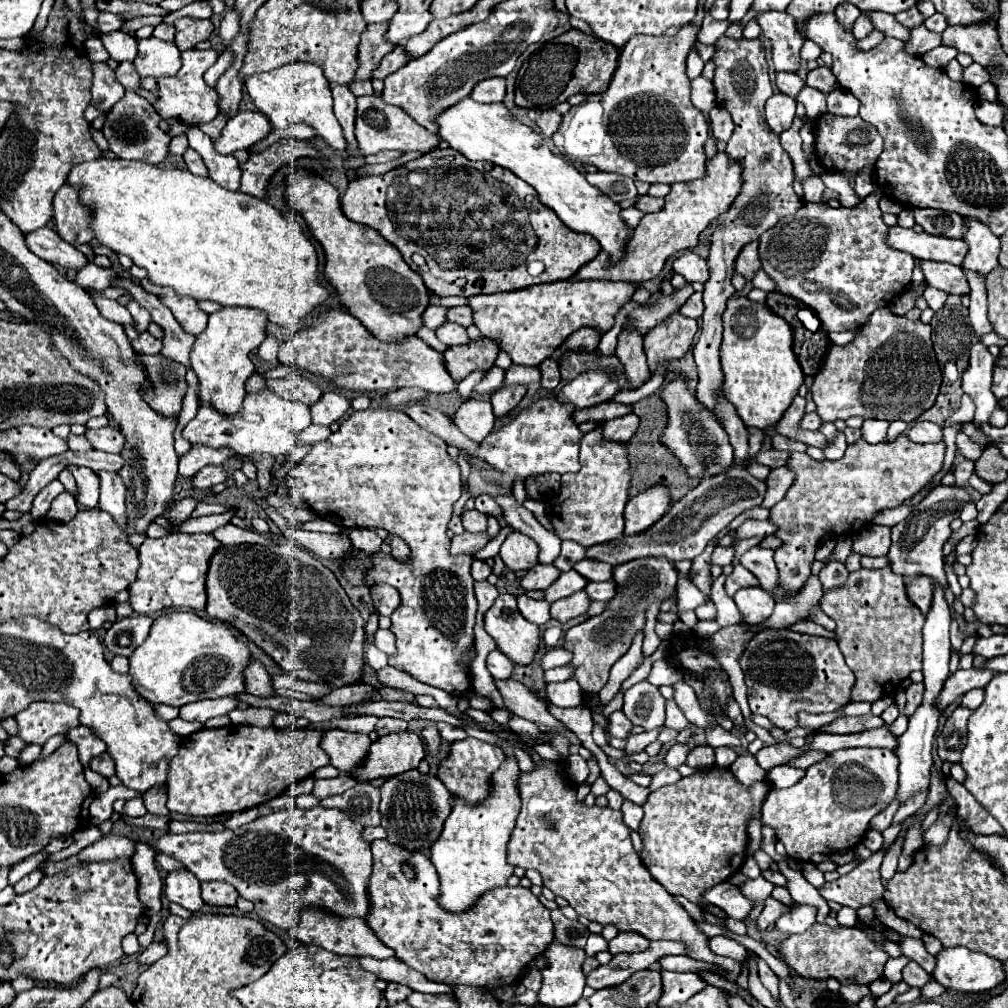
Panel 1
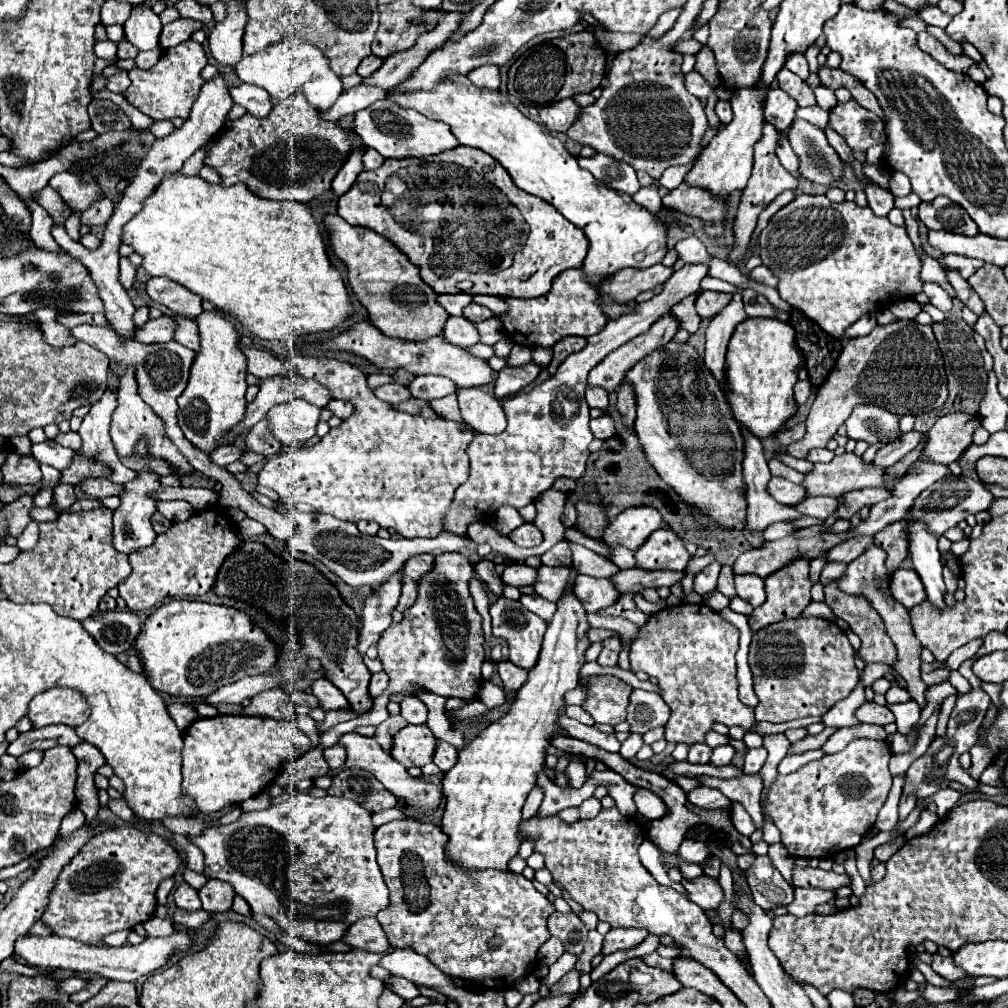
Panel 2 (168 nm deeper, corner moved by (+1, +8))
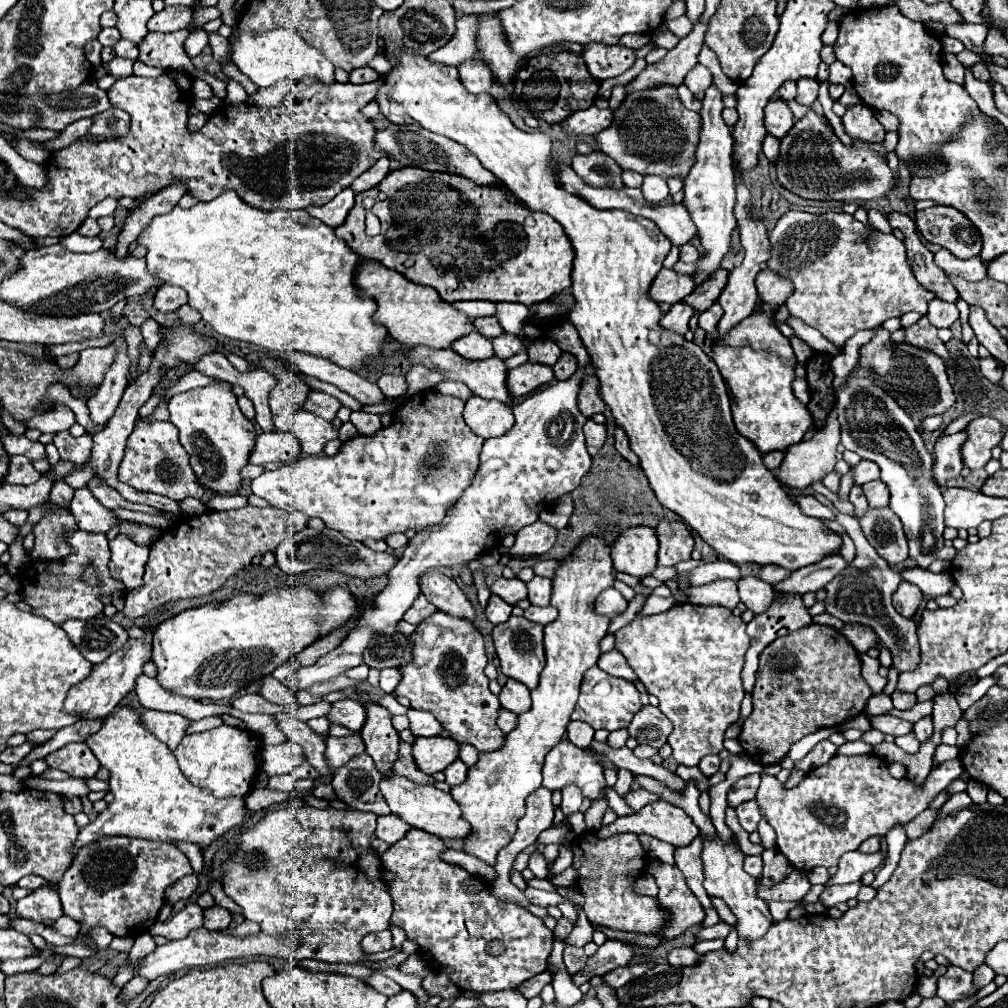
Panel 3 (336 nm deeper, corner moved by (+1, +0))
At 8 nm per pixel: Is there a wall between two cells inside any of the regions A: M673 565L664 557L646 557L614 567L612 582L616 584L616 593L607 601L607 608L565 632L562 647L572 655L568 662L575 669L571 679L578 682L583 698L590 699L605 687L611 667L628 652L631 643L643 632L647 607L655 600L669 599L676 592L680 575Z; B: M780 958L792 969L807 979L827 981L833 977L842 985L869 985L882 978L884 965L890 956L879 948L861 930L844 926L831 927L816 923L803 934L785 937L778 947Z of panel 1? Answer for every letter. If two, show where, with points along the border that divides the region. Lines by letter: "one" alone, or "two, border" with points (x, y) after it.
A: one
B: one

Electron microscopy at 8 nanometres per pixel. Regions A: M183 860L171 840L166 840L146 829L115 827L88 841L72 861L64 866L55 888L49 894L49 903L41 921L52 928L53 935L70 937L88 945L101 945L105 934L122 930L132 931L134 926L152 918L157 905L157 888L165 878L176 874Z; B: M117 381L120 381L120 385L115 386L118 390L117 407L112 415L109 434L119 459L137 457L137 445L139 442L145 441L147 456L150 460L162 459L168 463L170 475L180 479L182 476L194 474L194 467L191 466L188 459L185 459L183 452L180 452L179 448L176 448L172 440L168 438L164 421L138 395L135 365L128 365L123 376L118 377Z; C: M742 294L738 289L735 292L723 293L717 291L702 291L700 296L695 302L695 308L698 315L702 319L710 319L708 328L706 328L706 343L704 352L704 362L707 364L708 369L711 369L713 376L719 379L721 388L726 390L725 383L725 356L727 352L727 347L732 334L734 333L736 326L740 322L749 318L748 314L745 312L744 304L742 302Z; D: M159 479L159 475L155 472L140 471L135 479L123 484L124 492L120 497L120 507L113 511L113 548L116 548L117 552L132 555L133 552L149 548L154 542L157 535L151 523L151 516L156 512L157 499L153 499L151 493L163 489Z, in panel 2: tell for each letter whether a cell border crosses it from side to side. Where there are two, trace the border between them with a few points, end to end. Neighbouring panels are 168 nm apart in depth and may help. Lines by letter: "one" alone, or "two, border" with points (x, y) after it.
A: one
B: one
C: two, border (731, 294), (728, 302), (710, 319)
D: one

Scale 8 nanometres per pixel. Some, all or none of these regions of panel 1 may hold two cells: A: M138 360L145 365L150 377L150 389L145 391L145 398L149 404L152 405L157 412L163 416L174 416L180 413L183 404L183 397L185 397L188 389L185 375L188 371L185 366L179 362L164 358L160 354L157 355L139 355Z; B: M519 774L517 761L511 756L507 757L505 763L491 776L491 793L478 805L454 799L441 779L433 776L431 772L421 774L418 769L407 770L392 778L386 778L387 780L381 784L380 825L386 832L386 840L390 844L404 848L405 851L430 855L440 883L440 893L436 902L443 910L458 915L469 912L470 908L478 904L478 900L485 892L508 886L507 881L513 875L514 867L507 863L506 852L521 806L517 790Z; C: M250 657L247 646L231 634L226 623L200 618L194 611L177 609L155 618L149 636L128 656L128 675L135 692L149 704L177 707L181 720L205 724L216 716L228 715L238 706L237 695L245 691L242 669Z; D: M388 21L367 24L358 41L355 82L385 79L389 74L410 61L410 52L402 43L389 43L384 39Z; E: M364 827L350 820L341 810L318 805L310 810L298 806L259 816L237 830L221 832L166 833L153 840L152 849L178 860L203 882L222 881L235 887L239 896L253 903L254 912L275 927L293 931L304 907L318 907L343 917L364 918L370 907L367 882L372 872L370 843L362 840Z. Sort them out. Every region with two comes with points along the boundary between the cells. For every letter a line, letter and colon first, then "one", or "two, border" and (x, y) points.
A: one
B: two, border (454, 799), (440, 834), (429, 849), (429, 853)
C: two, border (236, 696), (234, 694), (224, 695), (222, 697), (190, 701), (178, 708)
D: two, border (397, 44), (380, 60), (373, 71), (372, 77)
E: one

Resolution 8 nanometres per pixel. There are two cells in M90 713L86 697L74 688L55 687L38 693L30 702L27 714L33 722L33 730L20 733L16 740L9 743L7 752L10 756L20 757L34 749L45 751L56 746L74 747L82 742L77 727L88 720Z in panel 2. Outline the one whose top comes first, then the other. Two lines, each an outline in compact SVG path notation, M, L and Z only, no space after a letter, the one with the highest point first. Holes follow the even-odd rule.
M55 687L38 693L32 699L27 716L32 720L33 728L64 724L77 729L88 720L90 713L90 705L86 701L86 697L78 690L70 687Z
M64 724L33 728L19 735L8 745L7 752L10 756L20 757L34 749L45 751L56 746L74 747L75 744L82 742L77 729Z

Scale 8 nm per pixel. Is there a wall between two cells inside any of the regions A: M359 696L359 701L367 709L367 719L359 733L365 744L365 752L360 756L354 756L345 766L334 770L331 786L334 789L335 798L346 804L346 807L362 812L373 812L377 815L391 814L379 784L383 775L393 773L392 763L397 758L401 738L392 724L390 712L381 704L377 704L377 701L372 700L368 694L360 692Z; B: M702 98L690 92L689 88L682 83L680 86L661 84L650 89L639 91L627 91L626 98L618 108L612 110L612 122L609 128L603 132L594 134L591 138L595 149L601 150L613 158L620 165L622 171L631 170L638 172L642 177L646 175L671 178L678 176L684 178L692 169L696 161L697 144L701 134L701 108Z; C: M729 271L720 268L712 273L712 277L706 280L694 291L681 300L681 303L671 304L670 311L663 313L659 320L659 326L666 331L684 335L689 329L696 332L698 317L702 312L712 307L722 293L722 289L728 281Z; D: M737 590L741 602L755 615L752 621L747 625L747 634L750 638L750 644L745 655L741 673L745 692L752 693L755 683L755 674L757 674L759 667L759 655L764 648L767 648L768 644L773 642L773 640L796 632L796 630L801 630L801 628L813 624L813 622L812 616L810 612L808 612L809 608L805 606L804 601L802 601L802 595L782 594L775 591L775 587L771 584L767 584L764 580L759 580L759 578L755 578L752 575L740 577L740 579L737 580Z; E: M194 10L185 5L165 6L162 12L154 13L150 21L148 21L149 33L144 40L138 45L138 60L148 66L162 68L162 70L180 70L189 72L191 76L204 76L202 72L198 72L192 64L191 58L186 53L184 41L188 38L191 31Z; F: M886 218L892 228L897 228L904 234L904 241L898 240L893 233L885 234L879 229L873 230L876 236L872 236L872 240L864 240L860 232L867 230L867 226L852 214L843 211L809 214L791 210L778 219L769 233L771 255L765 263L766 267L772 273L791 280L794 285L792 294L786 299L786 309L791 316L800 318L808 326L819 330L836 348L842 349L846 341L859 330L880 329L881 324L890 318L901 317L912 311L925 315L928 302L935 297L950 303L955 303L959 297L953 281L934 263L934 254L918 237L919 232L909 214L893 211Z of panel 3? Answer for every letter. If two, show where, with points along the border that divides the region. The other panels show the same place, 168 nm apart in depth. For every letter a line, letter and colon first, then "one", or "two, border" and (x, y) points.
A: two, border (365, 750), (375, 767), (383, 774)
B: two, border (677, 87), (675, 91), (681, 103), (687, 109), (698, 113)
C: two, border (680, 303), (686, 303), (694, 310), (688, 321), (689, 328)
D: two, border (775, 591), (771, 604), (764, 611), (755, 615)
E: two, border (190, 29), (186, 27), (168, 32), (149, 31)
F: two, border (903, 241), (906, 259), (913, 276), (935, 296)

